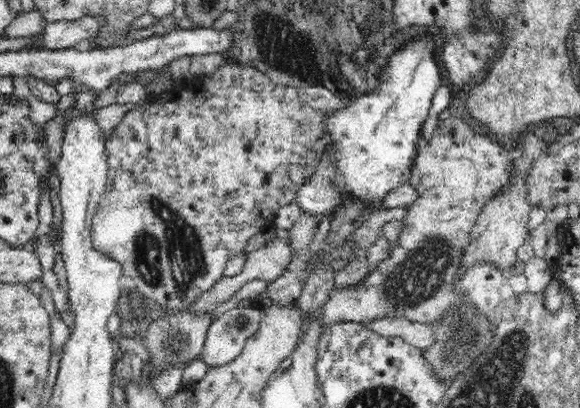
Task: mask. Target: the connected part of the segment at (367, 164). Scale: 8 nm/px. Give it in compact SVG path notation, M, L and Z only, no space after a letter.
M434 37L412 39L402 51L390 56L374 93L364 92L364 97L356 103L335 110L323 122L323 133L328 129L332 141L340 147L334 165L338 167L336 183L344 187L344 195L356 195L372 203L374 209L382 209L380 201L392 189L409 184L417 160L420 129L428 117L436 90L442 86L442 71L434 51L438 51Z

